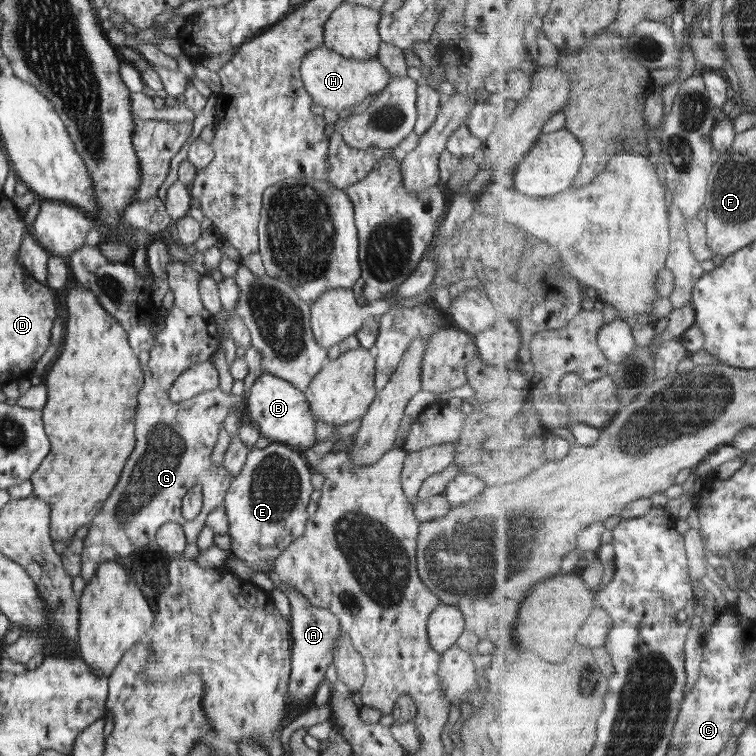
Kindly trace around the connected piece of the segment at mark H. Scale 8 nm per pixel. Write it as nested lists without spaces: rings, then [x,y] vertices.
[[[325,46],[307,53],[299,70],[312,102],[321,105],[324,110],[336,110],[342,115],[348,114],[367,96],[380,93],[392,80],[377,56],[370,59],[345,58]]]

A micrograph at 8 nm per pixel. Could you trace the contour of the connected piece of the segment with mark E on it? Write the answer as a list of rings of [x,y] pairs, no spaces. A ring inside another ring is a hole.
[[[283,443],[270,444],[262,449],[253,449],[248,452],[246,462],[238,475],[233,478],[225,495],[223,505],[228,518],[228,536],[231,544],[228,549],[228,559],[233,557],[247,562],[254,570],[266,572],[268,568],[275,566],[275,559],[302,536],[307,519],[309,518],[307,506],[313,493],[311,483],[312,468],[301,451],[284,445]]]

